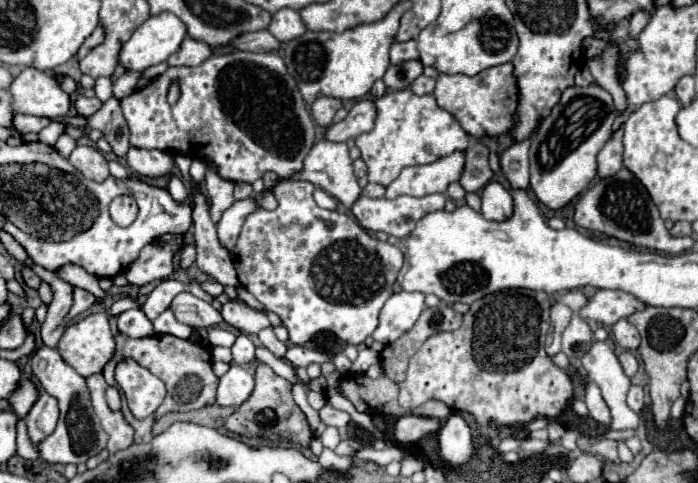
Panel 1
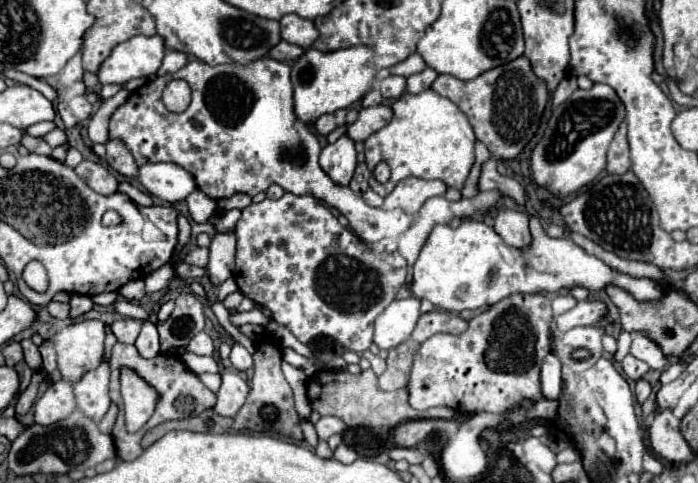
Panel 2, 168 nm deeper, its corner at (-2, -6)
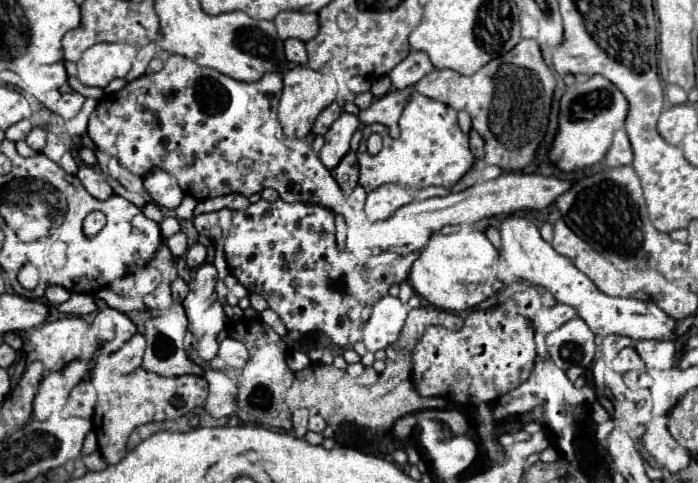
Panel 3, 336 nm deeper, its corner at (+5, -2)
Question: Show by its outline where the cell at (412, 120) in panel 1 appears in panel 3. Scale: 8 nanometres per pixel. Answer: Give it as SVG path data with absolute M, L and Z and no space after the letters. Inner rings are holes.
M413 92L399 120L399 128L401 128L401 136L391 138L387 126L379 126L379 124L365 126L363 140L357 150L357 160L359 160L359 172L361 172L359 184L367 192L387 182L395 182L411 190L421 190L431 184L451 188L471 168L473 154L469 150L469 138L459 130L457 112L451 106L443 102L435 102L419 92ZM371 132L377 132L383 136L383 148L375 156L367 154L365 150L365 140Z

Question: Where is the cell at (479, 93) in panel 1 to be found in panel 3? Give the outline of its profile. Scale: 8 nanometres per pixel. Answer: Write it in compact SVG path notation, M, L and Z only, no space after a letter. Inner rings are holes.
M521 40L505 56L487 62L471 76L463 76L455 70L433 70L415 84L415 90L471 114L475 130L485 140L487 164L497 164L505 170L523 170L533 160L533 154L545 136L555 76L543 62L539 44L535 40Z

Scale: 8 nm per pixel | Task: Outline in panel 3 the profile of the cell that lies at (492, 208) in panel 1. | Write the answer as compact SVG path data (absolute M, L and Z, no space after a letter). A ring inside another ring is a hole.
M507 216L501 222L501 256L515 278L529 280L537 286L545 286L557 302L569 304L577 310L579 318L587 322L587 326L599 334L621 334L633 340L673 340L676 321L667 316L655 302L643 302L637 298L619 298L603 294L581 270L573 266L573 262L559 252L553 250L549 242L545 242L533 222L523 216Z

